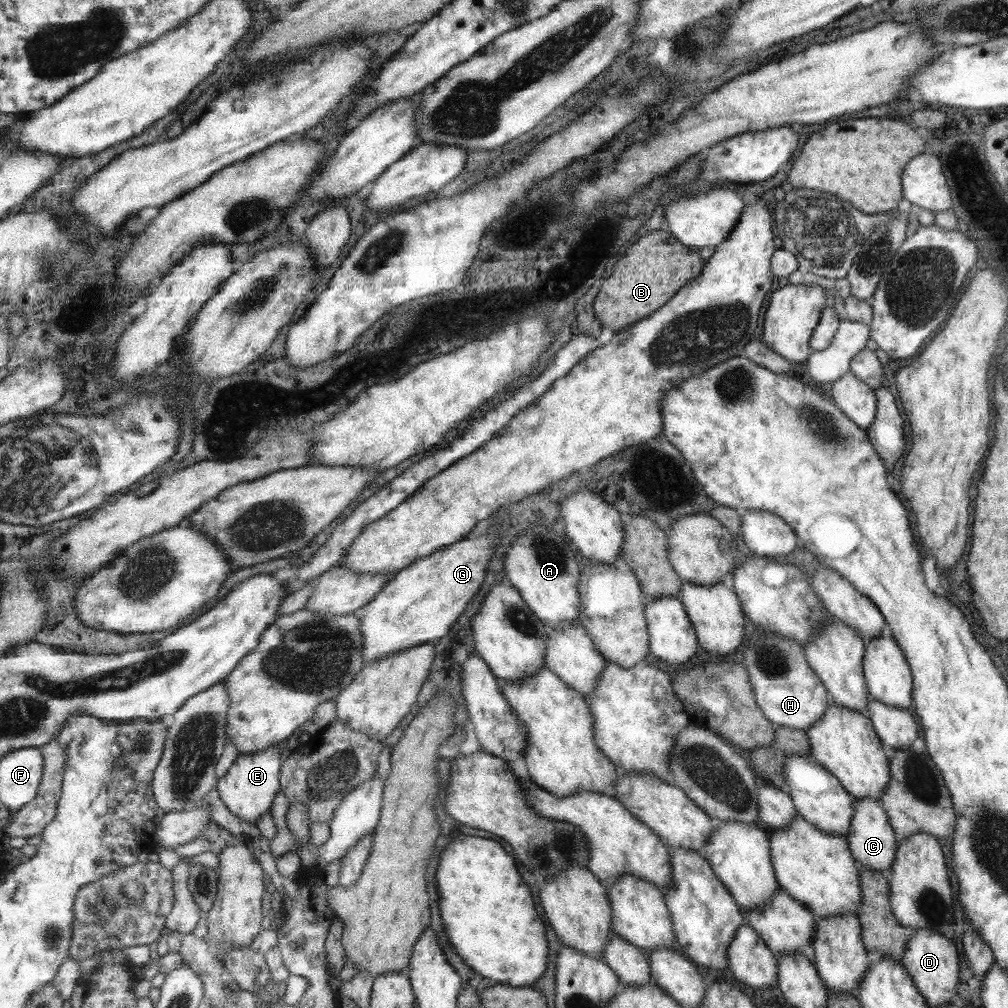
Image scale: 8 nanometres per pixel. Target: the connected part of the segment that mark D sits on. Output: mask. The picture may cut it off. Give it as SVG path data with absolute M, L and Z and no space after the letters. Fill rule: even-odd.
M929 928L910 929L912 934L906 942L906 952L900 964L908 971L908 976L915 982L921 996L928 1006L943 1006L949 1004L951 998L957 994L957 950L955 946L935 934Z

